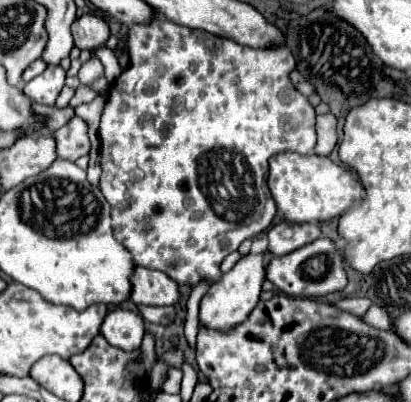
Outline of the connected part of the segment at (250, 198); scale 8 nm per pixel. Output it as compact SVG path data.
M156 18L152 24L132 26L128 32L128 50L130 50L130 66L116 78L110 88L110 96L106 100L98 136L100 136L100 154L102 154L102 176L100 176L100 190L108 204L112 206L112 228L118 242L126 246L126 250L134 256L138 266L146 266L152 270L162 270L170 274L178 284L192 284L196 286L202 278L210 278L212 282L220 280L220 262L226 254L238 250L242 240L252 238L266 230L272 224L276 214L276 204L270 196L266 186L268 176L268 158L280 152L298 152L310 154L316 146L316 130L314 120L316 112L310 106L308 98L302 96L294 84L290 82L290 72L296 68L292 52L284 48L270 48L270 50L254 50L236 44L234 40L214 36L204 30L192 30L180 26L166 18Z

